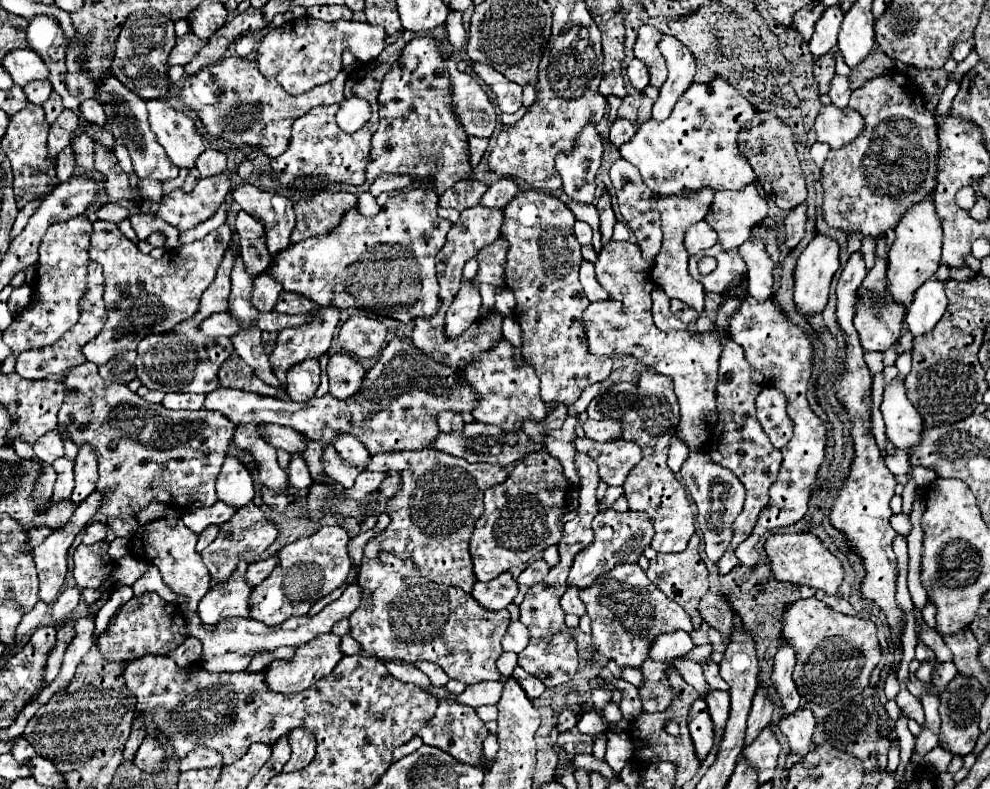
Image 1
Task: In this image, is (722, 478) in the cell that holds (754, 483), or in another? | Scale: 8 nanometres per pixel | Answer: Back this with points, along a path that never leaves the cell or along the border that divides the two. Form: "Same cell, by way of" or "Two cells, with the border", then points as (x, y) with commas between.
Two cells, with the border (709, 446), (711, 461), (730, 469), (741, 480), (746, 489), (743, 511), (735, 519), (733, 531)

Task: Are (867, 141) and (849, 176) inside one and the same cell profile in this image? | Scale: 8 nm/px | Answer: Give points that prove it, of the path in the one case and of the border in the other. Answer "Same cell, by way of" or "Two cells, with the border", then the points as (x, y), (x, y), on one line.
Same cell, by way of (854, 168)

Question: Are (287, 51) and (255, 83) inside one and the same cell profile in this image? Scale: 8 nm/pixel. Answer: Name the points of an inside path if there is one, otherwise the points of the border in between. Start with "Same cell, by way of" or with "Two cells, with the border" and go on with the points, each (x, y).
Two cells, with the border (254, 56), (258, 63), (259, 71), (267, 79), (274, 79), (289, 95), (294, 96), (302, 95), (313, 87), (333, 82), (343, 67)

